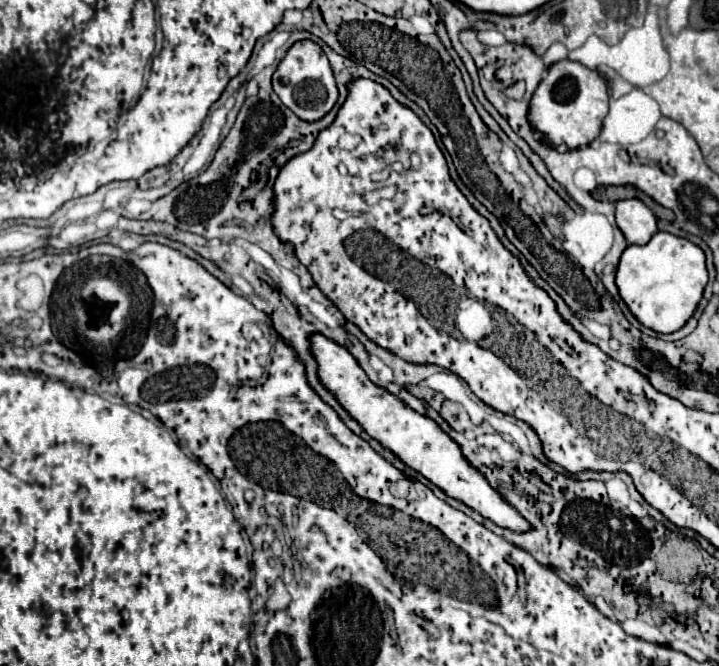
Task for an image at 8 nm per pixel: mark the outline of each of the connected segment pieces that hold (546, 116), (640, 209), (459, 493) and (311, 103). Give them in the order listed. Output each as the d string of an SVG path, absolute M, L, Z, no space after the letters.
M563 59L549 67L547 75L535 89L529 103L529 123L535 131L543 133L551 145L567 145L569 151L589 145L599 137L601 121L605 119L609 105L609 89L605 79L593 71L583 67L581 63Z
M623 199L615 203L617 227L627 243L645 245L657 233L657 219L639 199Z
M315 333L311 337L311 349L317 357L319 377L323 385L335 393L337 401L349 411L355 421L359 421L367 435L377 439L385 449L393 451L407 467L415 469L433 485L437 485L447 497L461 501L495 525L517 533L531 529L529 521L525 521L525 517L521 517L521 513L517 513L517 509L513 509L513 505L509 505L505 497L501 497L501 493L497 493L497 489L485 481L485 475L469 465L469 461L465 461L459 443L453 441L431 417L409 409L409 405L405 405L397 395L391 395L387 389L369 381L367 373L361 369L361 365L357 365L357 359L345 347Z
M299 41L295 43L285 59L279 63L275 75L273 75L273 89L279 95L279 99L303 121L319 121L325 117L333 105L337 103L339 91L333 79L331 65L323 53L323 49L313 41Z

